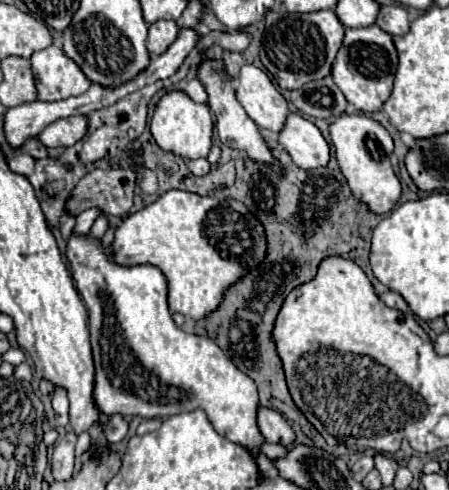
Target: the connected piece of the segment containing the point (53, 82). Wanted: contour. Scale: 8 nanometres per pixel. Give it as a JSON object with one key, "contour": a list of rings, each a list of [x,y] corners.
{"contour":[[[56,45],[36,51],[30,61],[38,83],[40,101],[62,101],[68,97],[78,97],[90,89],[86,75]]]}

